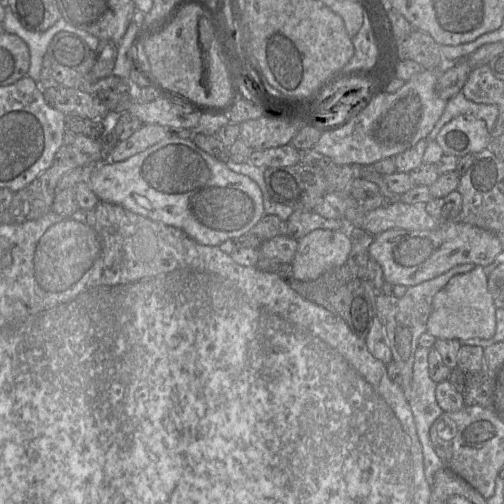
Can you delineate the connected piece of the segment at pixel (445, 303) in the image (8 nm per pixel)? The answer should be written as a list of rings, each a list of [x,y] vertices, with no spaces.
[[[476,266],[468,273],[453,277],[433,299],[427,332],[442,340],[493,338],[497,326],[497,305],[488,289],[488,274],[489,269]]]

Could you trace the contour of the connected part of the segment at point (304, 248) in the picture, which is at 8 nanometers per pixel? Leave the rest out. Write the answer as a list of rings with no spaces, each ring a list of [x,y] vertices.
[[[315,230],[298,241],[292,261],[294,277],[313,281],[325,272],[343,266],[351,252],[352,239],[348,231]]]

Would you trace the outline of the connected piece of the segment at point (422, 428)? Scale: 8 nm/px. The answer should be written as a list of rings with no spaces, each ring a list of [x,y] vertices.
[[[418,347],[415,353],[412,378],[408,386],[401,387],[411,407],[425,462],[425,475],[431,486],[433,476],[444,468],[430,438],[430,427],[444,413],[436,400],[436,386],[429,375],[428,354],[430,349]]]

